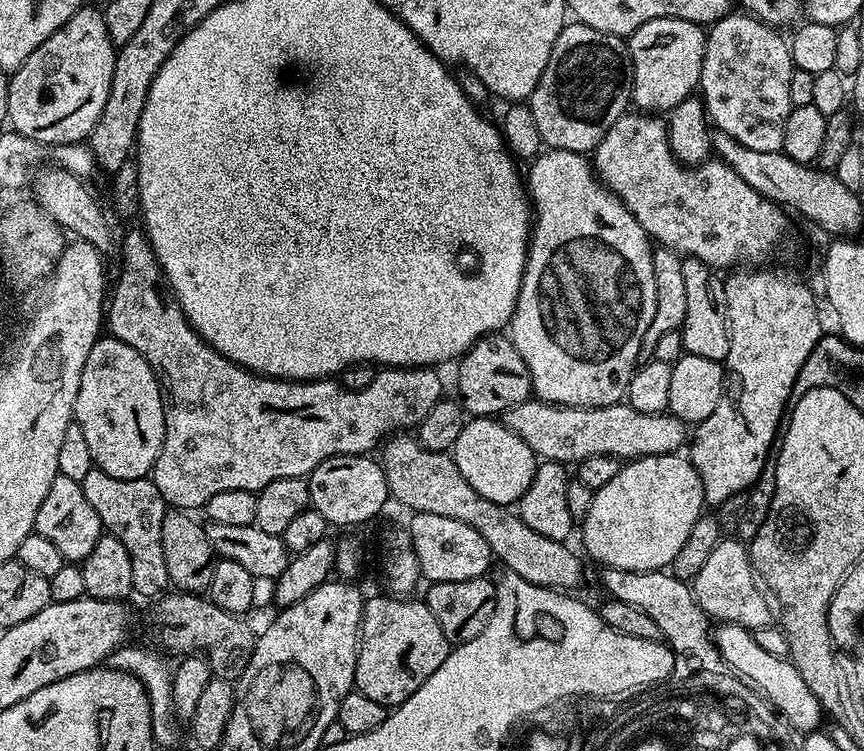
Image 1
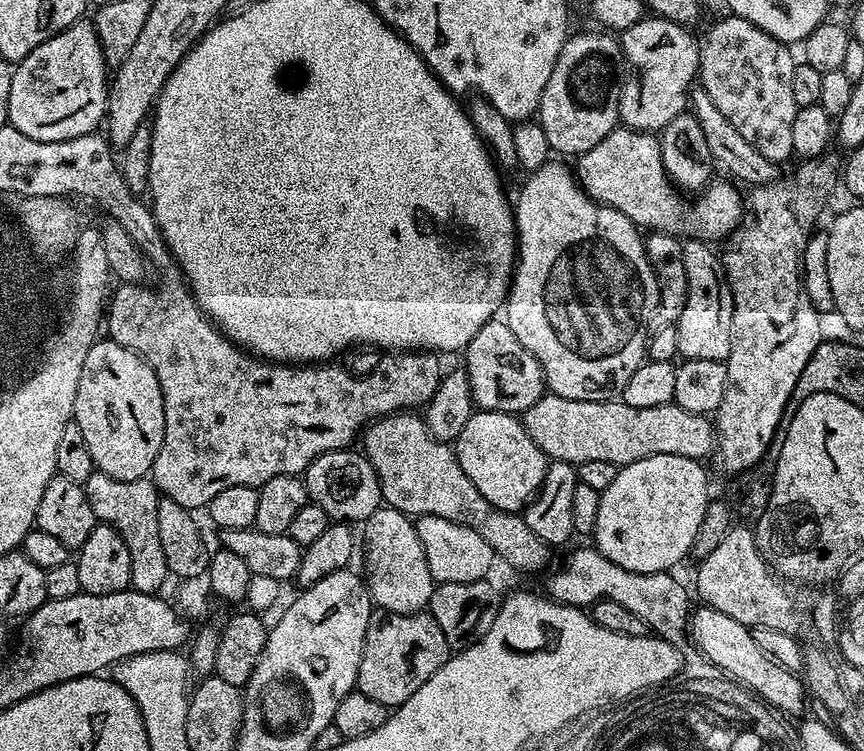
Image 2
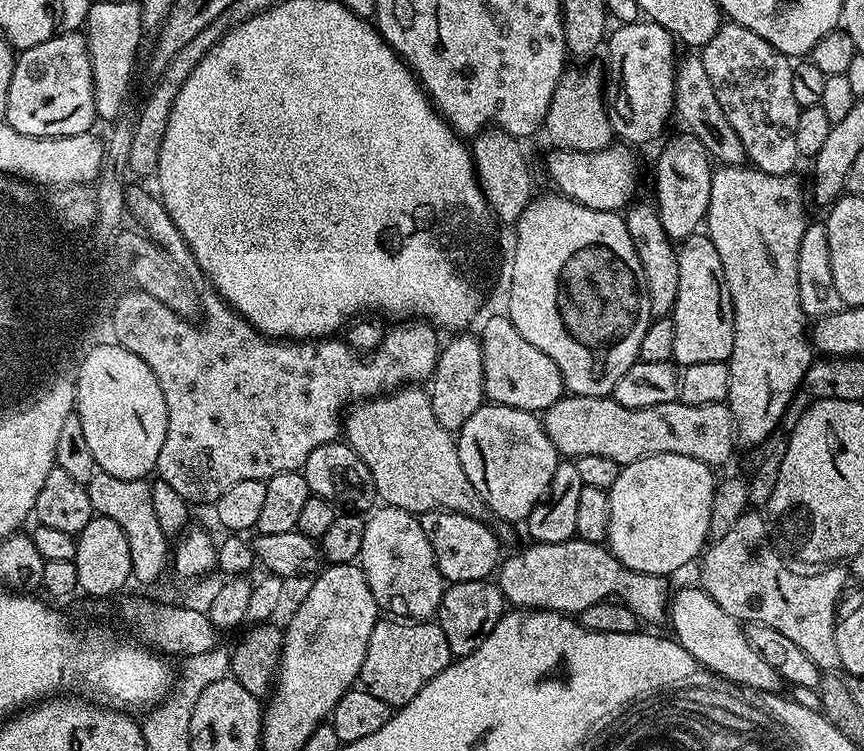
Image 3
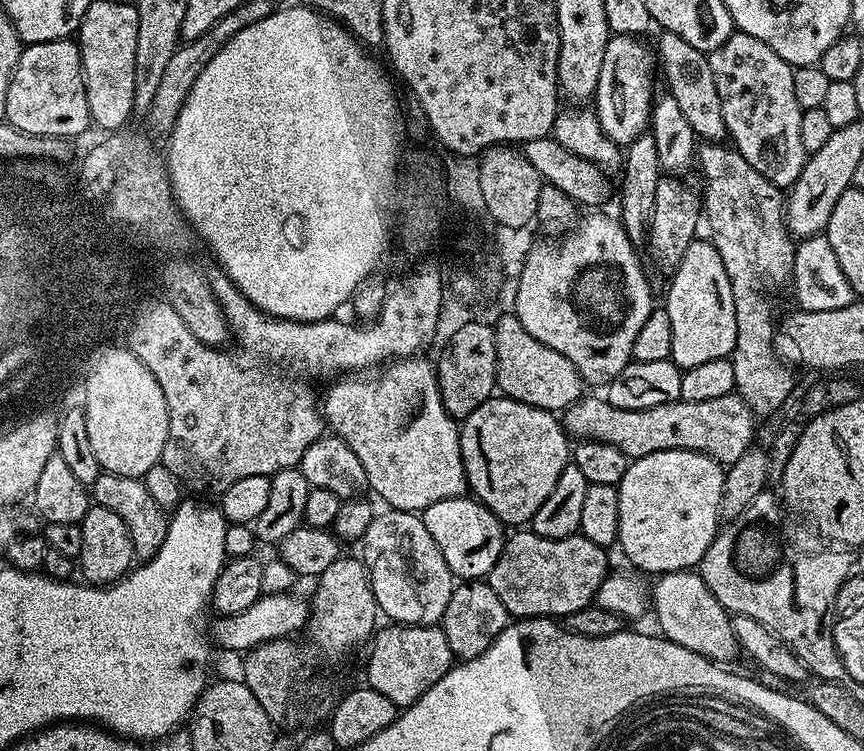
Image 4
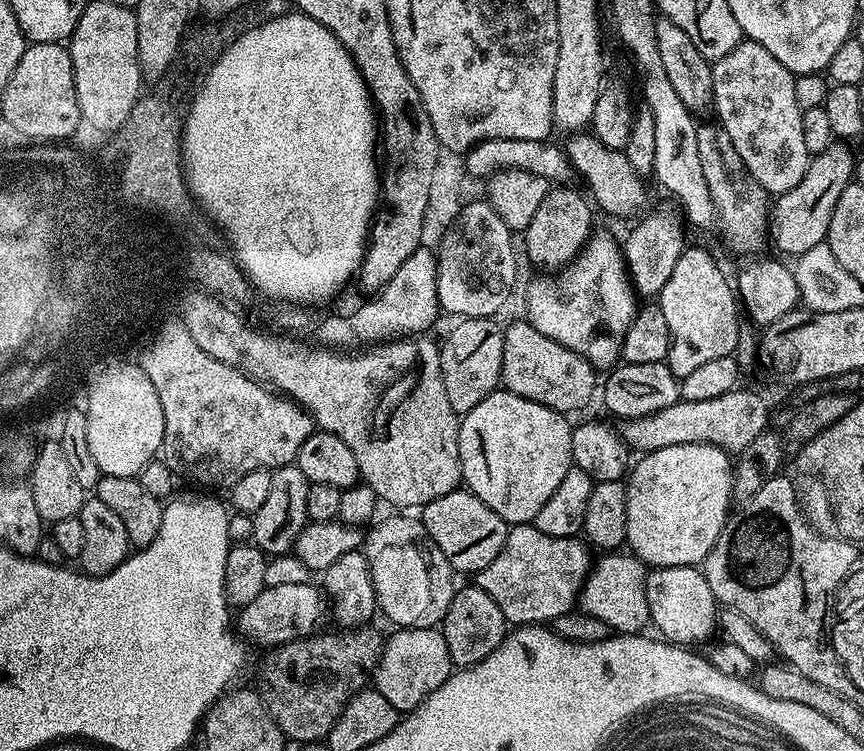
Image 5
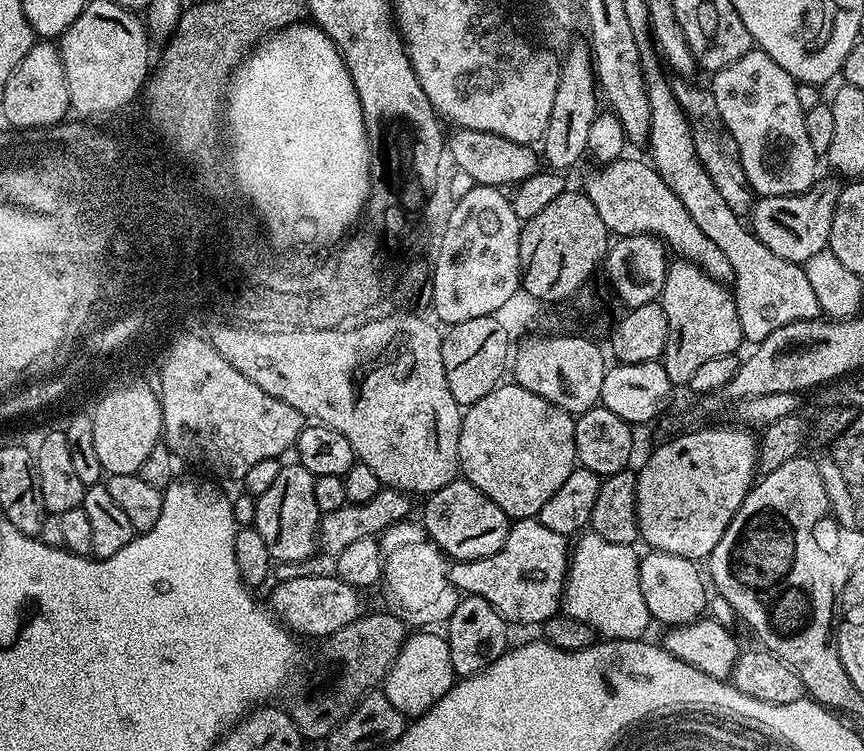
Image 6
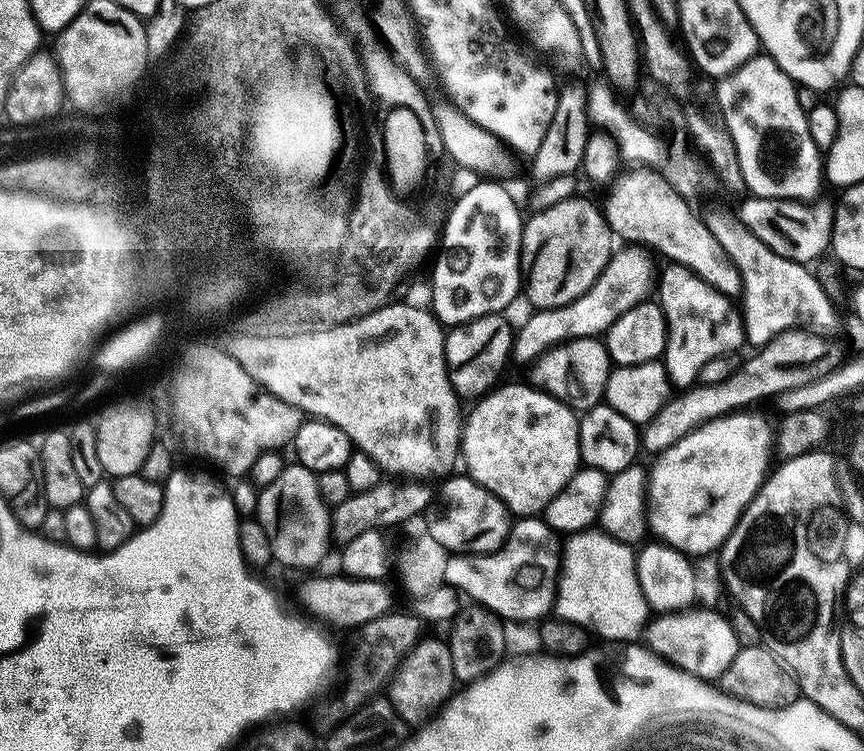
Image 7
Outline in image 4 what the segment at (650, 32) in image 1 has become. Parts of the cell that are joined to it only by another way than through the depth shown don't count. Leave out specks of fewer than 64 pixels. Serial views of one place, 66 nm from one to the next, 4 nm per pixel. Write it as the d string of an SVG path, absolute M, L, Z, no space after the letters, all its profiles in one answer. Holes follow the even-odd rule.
M609 35L606 58L602 58L602 74L598 74L594 111L604 133L621 146L632 144L634 138L649 131L652 122L654 52L644 43L643 39L634 36Z

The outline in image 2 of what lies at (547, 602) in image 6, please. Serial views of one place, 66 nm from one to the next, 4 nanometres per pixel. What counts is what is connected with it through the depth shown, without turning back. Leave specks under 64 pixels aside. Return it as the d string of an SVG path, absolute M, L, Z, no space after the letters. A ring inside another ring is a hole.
M594 546L574 549L565 558L561 568L554 568L547 573L546 592L558 603L591 606L600 600L618 602L621 606L626 606L626 610L638 614L638 618L648 624L649 633L655 634L659 639L670 642L678 649L683 649L689 643L688 592L672 577L671 571L638 574L622 570L622 566L614 566L614 562L610 562L610 558L606 558Z

